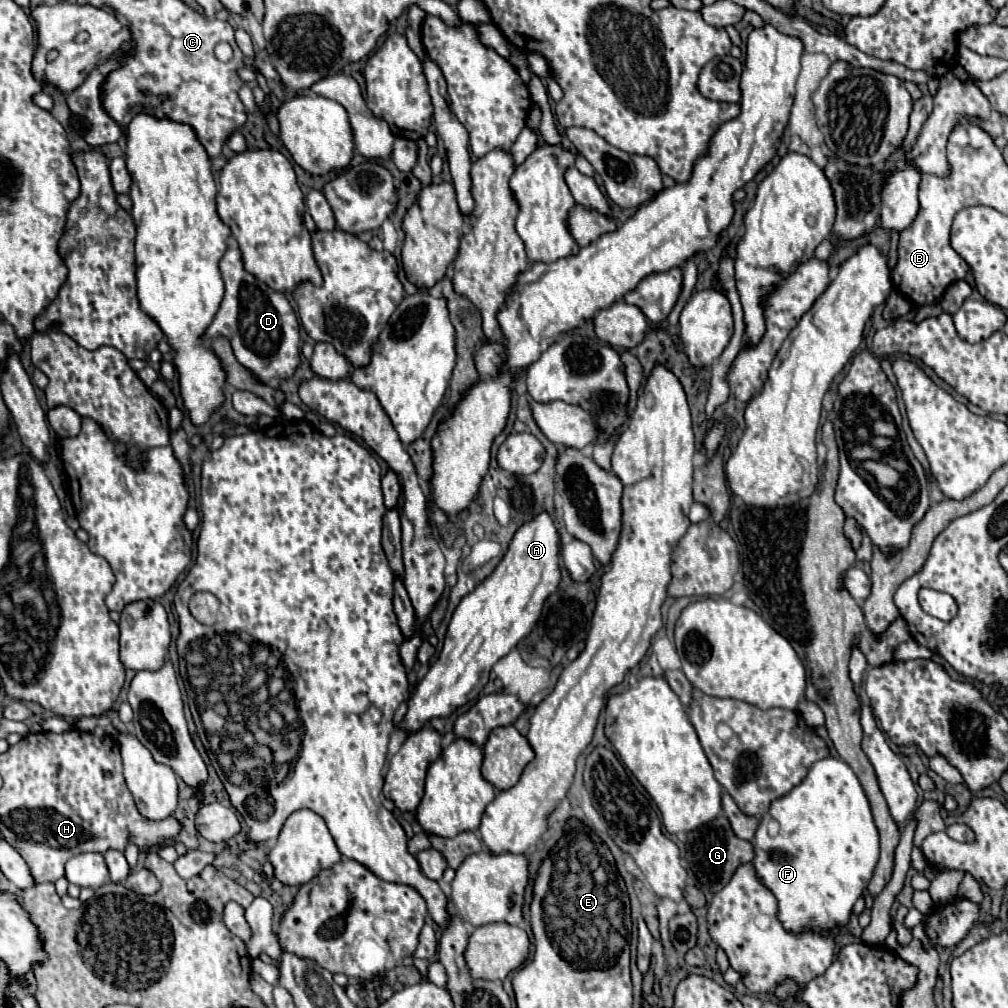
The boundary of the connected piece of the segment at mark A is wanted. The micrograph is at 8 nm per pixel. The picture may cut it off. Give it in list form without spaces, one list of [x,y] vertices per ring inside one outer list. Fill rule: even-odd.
[[[540,513],[516,531],[496,569],[456,607],[444,639],[444,651],[414,687],[408,713],[398,727],[416,731],[432,717],[448,717],[456,707],[474,701],[488,683],[492,665],[506,657],[532,631],[544,601],[556,591],[558,583],[560,545],[556,523],[548,513]]]

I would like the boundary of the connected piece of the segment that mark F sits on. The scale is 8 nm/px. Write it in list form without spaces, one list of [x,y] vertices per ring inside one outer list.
[[[826,757],[826,759],[816,761],[810,767],[806,779],[800,785],[796,785],[784,797],[776,799],[772,803],[770,811],[761,819],[756,830],[756,837],[754,837],[754,861],[752,861],[754,871],[756,871],[758,879],[764,883],[764,887],[770,889],[774,893],[774,897],[778,899],[778,919],[780,919],[780,923],[784,925],[786,931],[790,931],[794,935],[800,935],[804,931],[816,931],[818,935],[826,935],[830,931],[838,931],[838,929],[846,927],[850,923],[852,907],[854,907],[856,899],[862,895],[864,887],[868,885],[868,881],[872,877],[876,861],[878,861],[878,829],[874,825],[874,819],[872,819],[872,813],[870,813],[870,805],[868,805],[868,799],[864,795],[864,789],[860,785],[858,777],[854,775],[854,771],[850,769],[850,765],[846,765],[842,759],[834,759],[834,757]]]

